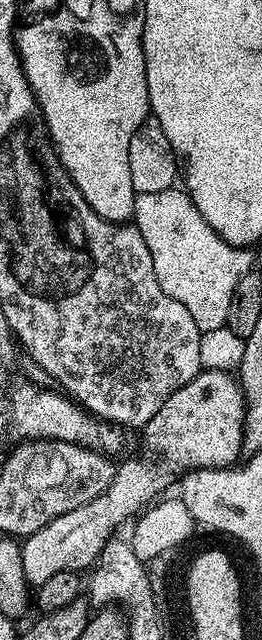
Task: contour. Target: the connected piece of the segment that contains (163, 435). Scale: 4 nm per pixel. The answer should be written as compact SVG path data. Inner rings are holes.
M203 369L195 379L188 381L188 385L176 389L176 393L160 405L160 413L156 413L141 432L142 443L146 446L143 459L119 462L104 493L48 521L48 525L21 540L26 582L37 589L55 573L82 573L93 568L99 562L98 554L105 549L110 534L121 523L129 524L145 511L163 494L161 491L165 487L173 483L175 486L176 480L187 471L235 466L239 462L238 455L243 454L245 416L246 399L242 395L242 385L229 371Z

